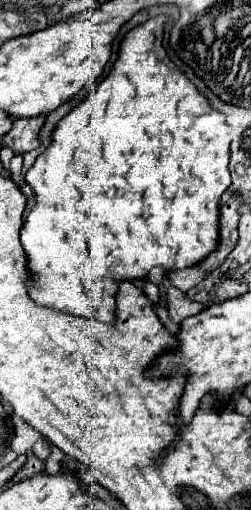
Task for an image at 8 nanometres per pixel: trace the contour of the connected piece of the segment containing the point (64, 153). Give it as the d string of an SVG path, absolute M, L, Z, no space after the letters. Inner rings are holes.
M157 16L147 20L145 24L133 28L119 48L119 58L109 72L109 76L90 92L84 100L75 106L55 128L51 146L35 160L35 164L29 168L25 182L33 188L37 202L31 208L31 212L25 218L23 230L21 230L21 244L27 256L27 270L29 270L29 296L41 304L57 308L65 314L83 316L95 322L111 324L115 322L115 294L121 282L129 280L145 280L149 270L153 266L161 266L165 274L179 268L191 268L197 262L205 260L207 254L211 254L217 248L219 242L219 202L225 190L231 186L231 174L229 174L229 128L225 126L225 116L209 106L209 102L197 92L197 88L191 84L191 80L177 70L177 66L169 60L161 40L163 40L163 26L167 22L167 16Z

